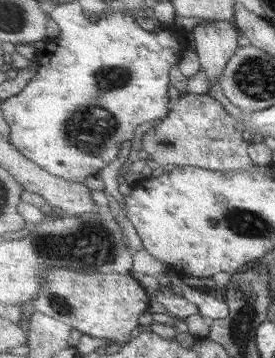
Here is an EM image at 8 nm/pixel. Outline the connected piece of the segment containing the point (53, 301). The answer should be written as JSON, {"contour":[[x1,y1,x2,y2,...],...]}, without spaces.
{"contour":[[52,267,46,269,41,274,41,291,35,298,33,304,35,310,42,314,50,315,52,318,65,322,68,326,76,328,83,334,88,334,94,338,108,338,119,342,130,342,130,334,140,327,138,318,143,311,148,310,150,306,150,295,142,288,138,278,132,275,123,275,118,273,86,274,82,271,67,269,66,267]]}

